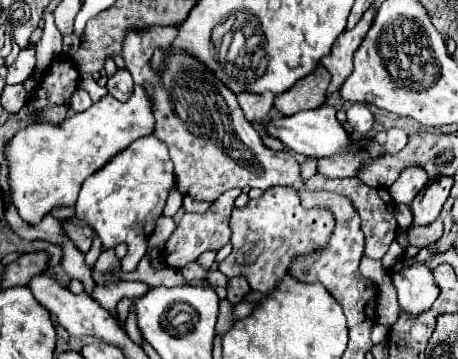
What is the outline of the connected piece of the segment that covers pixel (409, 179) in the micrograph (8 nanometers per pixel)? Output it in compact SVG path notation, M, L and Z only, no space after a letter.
M411 165L411 167L405 167L405 171L399 175L399 179L389 187L389 193L395 199L395 203L409 205L415 199L415 195L425 187L427 181L429 181L427 171Z

